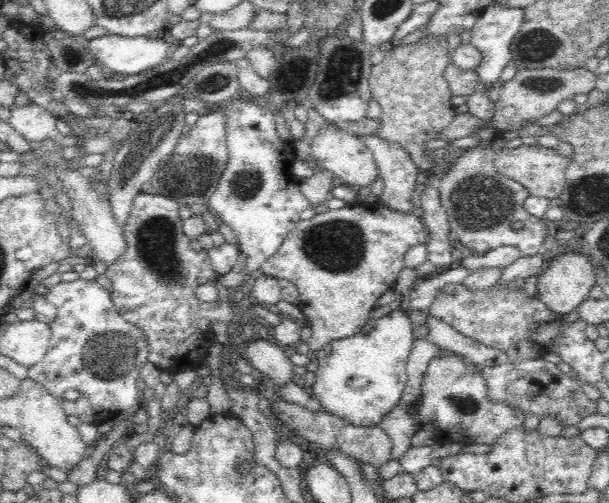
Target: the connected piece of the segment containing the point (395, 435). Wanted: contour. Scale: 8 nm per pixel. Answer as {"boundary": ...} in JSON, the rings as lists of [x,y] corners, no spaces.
{"boundary":[[[458,357],[431,361],[422,383],[422,396],[417,411],[399,404],[380,423],[392,443],[392,457],[399,459],[411,446],[411,438],[420,429],[432,430],[447,441],[463,445],[493,445],[510,431],[518,430],[525,421],[524,414],[487,398],[487,386],[478,368]]]}

